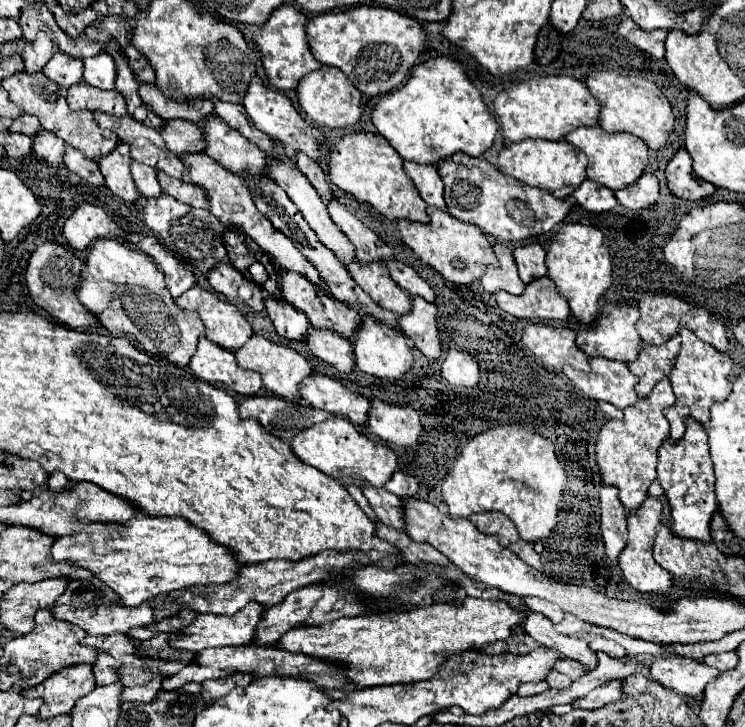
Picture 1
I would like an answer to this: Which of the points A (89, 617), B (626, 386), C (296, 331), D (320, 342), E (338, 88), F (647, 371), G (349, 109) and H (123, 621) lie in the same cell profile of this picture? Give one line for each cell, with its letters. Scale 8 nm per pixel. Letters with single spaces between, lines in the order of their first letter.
A H
B
C
D
E G
F

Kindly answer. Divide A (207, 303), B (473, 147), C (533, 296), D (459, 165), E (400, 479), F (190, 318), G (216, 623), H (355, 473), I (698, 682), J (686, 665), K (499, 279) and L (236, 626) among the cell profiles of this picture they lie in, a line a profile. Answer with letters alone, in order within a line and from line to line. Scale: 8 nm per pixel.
A
B
C
D
E
F
G L
H
I J
K

